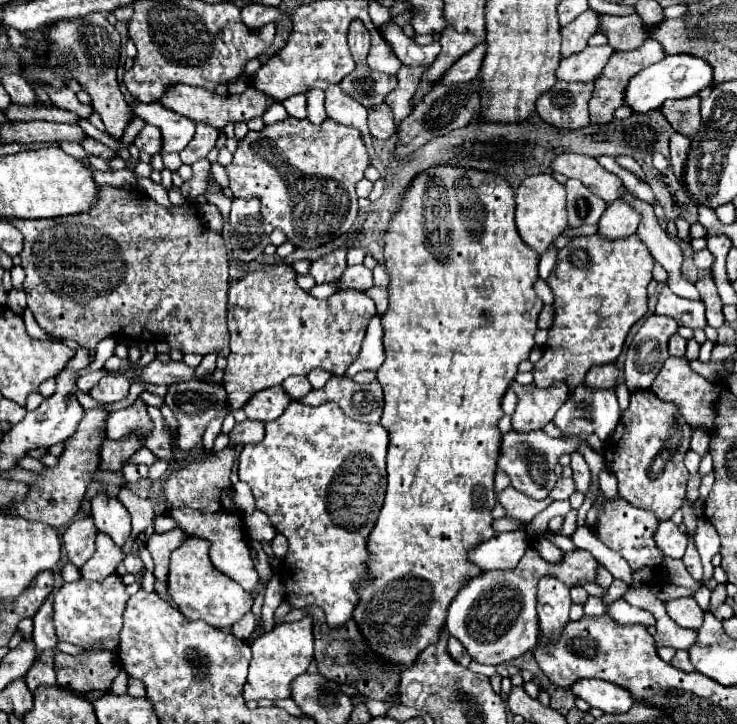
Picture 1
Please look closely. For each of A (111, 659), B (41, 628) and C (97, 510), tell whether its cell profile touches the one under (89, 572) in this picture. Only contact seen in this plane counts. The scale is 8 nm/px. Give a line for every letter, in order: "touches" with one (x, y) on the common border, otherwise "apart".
A: apart
B: apart
C: touches (110, 537)

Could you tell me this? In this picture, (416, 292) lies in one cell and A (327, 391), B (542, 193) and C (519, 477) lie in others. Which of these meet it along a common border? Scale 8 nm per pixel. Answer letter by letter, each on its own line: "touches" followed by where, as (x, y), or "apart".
A: touches (383, 399)
B: touches (518, 230)
C: touches (499, 452)

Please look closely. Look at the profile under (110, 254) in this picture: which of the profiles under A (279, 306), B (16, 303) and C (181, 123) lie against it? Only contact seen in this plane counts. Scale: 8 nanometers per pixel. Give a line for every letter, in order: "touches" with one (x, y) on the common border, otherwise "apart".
A: touches (226, 316)
B: touches (25, 297)
C: apart

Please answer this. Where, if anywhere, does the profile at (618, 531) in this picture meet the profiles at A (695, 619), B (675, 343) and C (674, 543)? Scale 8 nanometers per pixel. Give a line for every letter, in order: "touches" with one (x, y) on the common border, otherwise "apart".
A: apart
B: apart
C: touches (655, 543)

